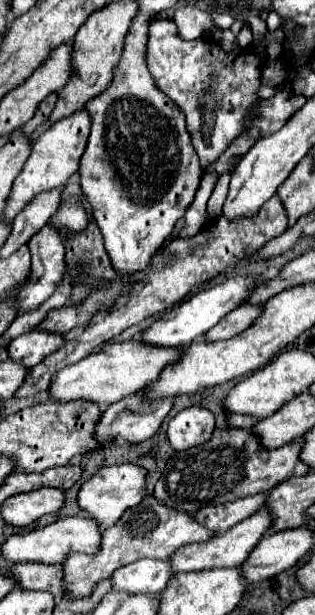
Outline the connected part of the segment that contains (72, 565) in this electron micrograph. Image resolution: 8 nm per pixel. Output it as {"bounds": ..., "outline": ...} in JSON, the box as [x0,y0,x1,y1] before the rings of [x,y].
{"bounds":[62,495,212,599],"outline":[[[150,495],[144,499],[144,503],[128,509],[126,515],[122,515],[114,527],[104,531],[102,547],[94,555],[70,553],[66,557],[66,561],[62,563],[64,597],[78,599],[82,595],[88,595],[94,583],[108,579],[112,571],[124,567],[126,563],[134,563],[142,557],[168,559],[168,555],[172,555],[172,551],[176,551],[178,547],[196,541],[208,541],[210,537],[212,531],[206,531],[190,515],[182,515],[182,511],[170,511],[168,507],[160,507],[160,503]]]}

